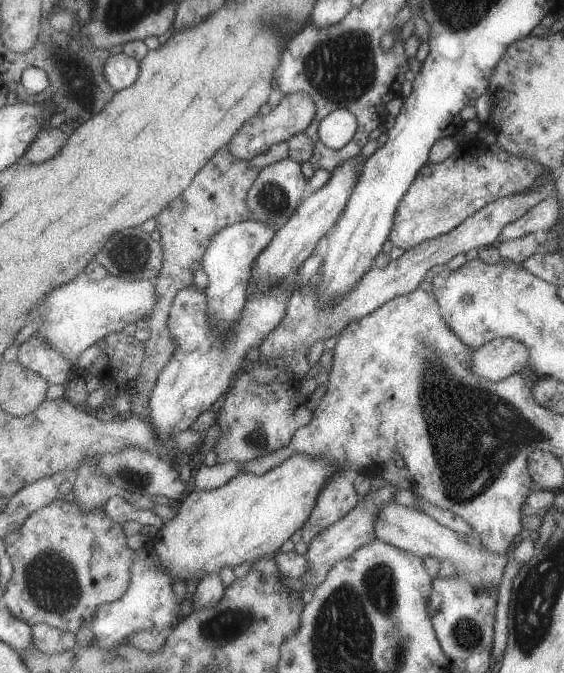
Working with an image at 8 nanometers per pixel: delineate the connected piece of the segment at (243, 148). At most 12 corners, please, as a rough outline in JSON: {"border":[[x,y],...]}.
{"border":[[301,91],[247,120],[228,147],[249,160],[305,133],[317,105]]}

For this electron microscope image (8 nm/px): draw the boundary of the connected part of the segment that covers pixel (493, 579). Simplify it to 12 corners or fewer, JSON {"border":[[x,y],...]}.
{"border":[[385,502],[375,538],[451,562],[477,590],[499,586],[506,553],[463,542],[415,508]]}

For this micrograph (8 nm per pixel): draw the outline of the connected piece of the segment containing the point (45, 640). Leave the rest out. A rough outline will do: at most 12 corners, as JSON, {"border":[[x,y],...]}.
{"border":[[45,622],[33,626],[35,648],[50,655],[77,646],[76,634]]}

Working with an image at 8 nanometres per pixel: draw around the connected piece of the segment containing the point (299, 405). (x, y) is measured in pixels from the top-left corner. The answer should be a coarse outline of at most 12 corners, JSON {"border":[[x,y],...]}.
{"border":[[243,370],[220,403],[217,462],[291,444],[314,418],[301,380]]}

